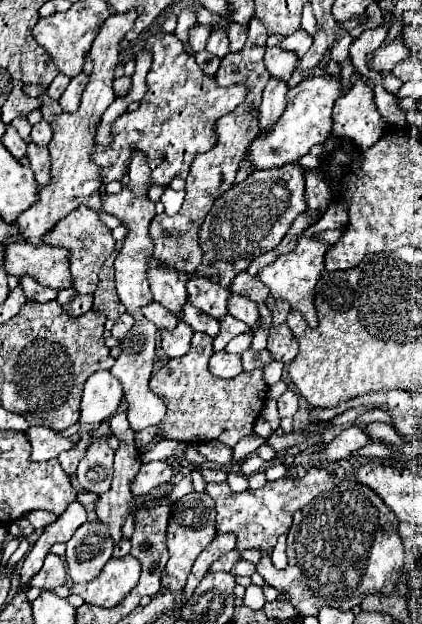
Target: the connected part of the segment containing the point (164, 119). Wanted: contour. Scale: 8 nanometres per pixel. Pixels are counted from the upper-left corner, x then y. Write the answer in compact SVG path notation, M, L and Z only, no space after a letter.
M154 33L146 39L144 49L152 55L152 65L146 75L148 93L136 111L126 111L112 123L112 145L98 147L98 151L94 151L94 161L102 169L104 183L122 179L122 175L128 171L130 149L134 147L148 155L154 185L168 185L174 177L186 179L194 157L210 151L210 147L216 143L216 119L234 111L234 107L242 103L244 95L248 93L244 85L220 87L214 77L204 75L174 33Z

